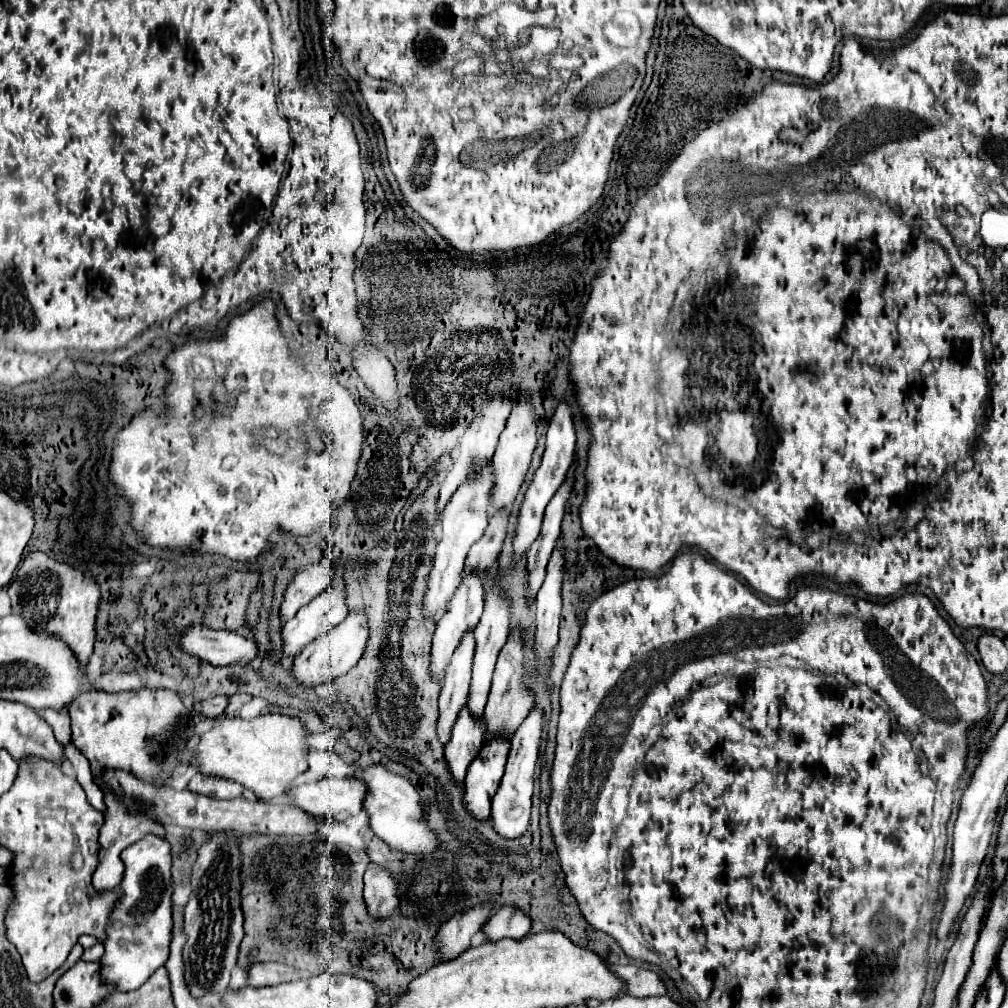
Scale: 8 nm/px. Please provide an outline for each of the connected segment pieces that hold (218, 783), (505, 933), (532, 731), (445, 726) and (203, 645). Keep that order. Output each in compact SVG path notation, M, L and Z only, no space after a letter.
M196 774L196 776L190 780L188 790L194 792L194 794L218 798L218 800L242 798L242 786L240 786L238 782L228 782L226 778L204 776L204 774Z
M502 906L494 916L490 916L482 928L486 934L488 942L498 942L502 938L512 938L520 940L530 932L530 918L522 912L516 910L514 906Z
M532 708L528 718L522 722L522 726L518 728L518 732L512 738L506 770L500 780L500 788L498 788L496 796L492 798L492 826L494 826L496 834L504 840L520 838L528 828L532 790L534 790L534 766L538 760L540 734L542 734L542 710Z
M464 634L464 642L456 648L456 654L452 656L452 662L448 666L448 674L444 678L444 686L438 696L438 740L442 746L446 746L452 738L452 728L458 720L458 714L466 706L468 700L468 686L470 686L470 674L472 674L472 654L474 654L476 642L474 634Z
M198 624L182 630L182 634L178 638L178 646L186 654L198 656L198 658L202 658L202 660L206 660L210 664L216 664L216 666L226 666L226 664L236 664L236 662L256 662L258 658L262 658L262 656L258 656L254 640L244 638L242 634L236 634L236 632L212 630L212 628L198 626Z

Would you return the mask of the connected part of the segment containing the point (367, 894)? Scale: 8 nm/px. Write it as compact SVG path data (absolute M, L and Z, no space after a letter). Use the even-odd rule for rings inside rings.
M388 870L364 874L364 902L368 906L368 914L376 920L388 918L398 906L398 890L396 880Z

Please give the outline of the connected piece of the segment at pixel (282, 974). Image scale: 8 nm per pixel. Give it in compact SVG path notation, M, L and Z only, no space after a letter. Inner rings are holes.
M254 962L246 968L250 986L274 986L294 980L294 970L276 962Z

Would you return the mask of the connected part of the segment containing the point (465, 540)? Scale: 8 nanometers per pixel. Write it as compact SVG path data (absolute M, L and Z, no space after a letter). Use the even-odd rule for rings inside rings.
M488 466L488 474L480 478L480 482L468 482L456 490L448 506L442 514L442 538L436 546L434 566L428 576L428 590L422 602L422 616L438 624L438 620L448 612L450 600L460 586L464 574L464 560L474 542L480 540L488 526L488 490L492 490L492 466Z

